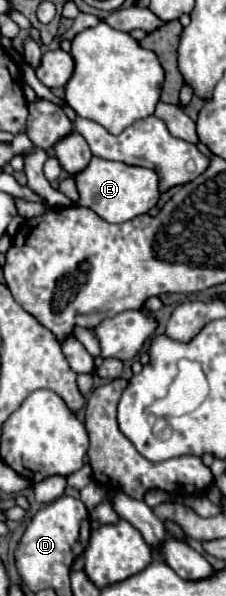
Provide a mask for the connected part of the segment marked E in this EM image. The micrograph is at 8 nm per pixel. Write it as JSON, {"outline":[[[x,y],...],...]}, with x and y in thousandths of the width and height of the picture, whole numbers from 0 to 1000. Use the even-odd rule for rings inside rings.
{"outline":[[[412,265],[367,285],[367,292],[332,295],[341,319],[350,319],[350,346],[385,346],[420,352],[456,369],[491,376],[544,376],[562,369],[588,369],[597,362],[650,359],[712,332],[704,326],[704,295],[624,279],[571,279],[544,272]]]}

